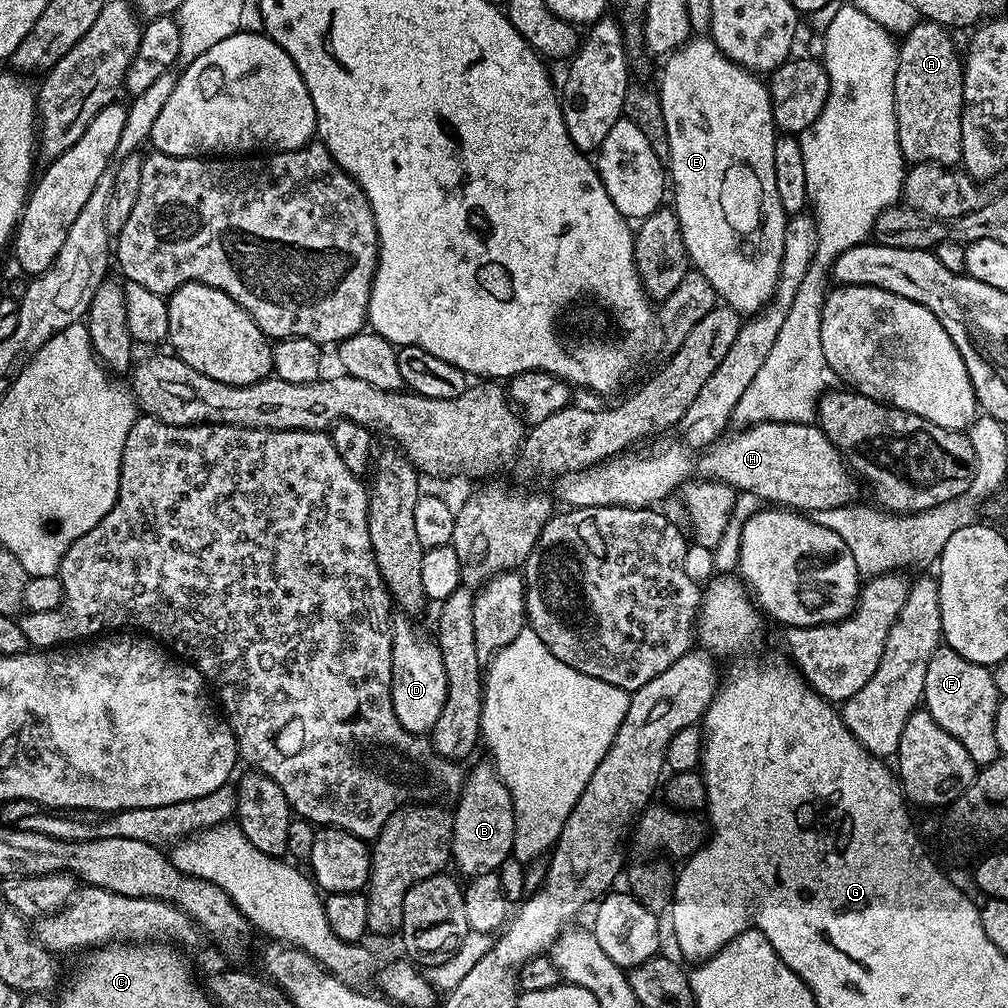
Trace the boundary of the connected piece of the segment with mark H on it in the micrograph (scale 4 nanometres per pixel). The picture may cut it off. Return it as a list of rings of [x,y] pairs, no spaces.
[[[759,423],[733,431],[732,434],[733,436],[728,434],[716,440],[699,453],[700,461],[697,462],[696,468],[701,472],[701,477],[726,484],[740,494],[749,492],[760,500],[768,500],[764,502],[769,505],[799,510],[804,514],[811,514],[814,510],[830,510],[853,503],[857,499],[857,481],[853,473],[839,450],[830,442],[830,438],[826,438],[824,431],[815,423]]]

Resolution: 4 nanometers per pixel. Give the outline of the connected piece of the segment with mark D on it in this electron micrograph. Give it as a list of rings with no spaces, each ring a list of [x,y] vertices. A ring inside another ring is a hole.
[[[397,615],[392,622],[392,705],[398,722],[411,732],[431,733],[434,722],[438,722],[438,714],[442,714],[442,706],[446,706],[448,683],[446,682],[446,666],[442,666],[442,654],[435,639],[430,638],[420,628],[411,624],[409,617]]]

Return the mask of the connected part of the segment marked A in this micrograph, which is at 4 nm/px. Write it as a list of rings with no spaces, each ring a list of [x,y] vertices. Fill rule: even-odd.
[[[924,20],[917,22],[898,44],[894,114],[900,152],[912,164],[935,162],[956,166],[961,163],[964,66],[952,36],[943,24]]]

